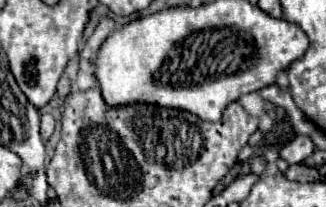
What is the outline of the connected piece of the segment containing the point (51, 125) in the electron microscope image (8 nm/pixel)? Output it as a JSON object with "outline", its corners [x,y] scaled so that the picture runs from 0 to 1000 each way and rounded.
{"outline":[[[135,546],[135,556],[129,556],[129,604],[123,604],[123,652],[129,652],[129,671],[147,681],[147,671],[160,662],[166,623],[172,623],[172,575],[166,575],[153,546]]]}

